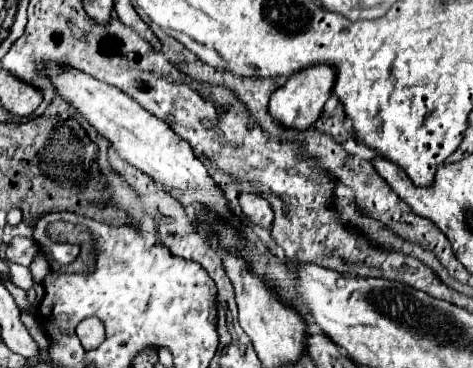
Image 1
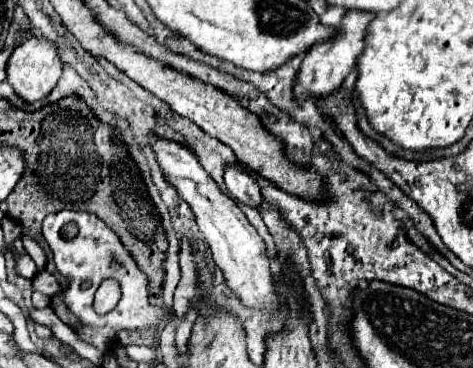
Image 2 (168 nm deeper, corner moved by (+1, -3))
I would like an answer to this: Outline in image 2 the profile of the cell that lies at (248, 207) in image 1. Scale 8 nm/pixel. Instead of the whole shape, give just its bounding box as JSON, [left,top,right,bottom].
[223,167,261,207]

